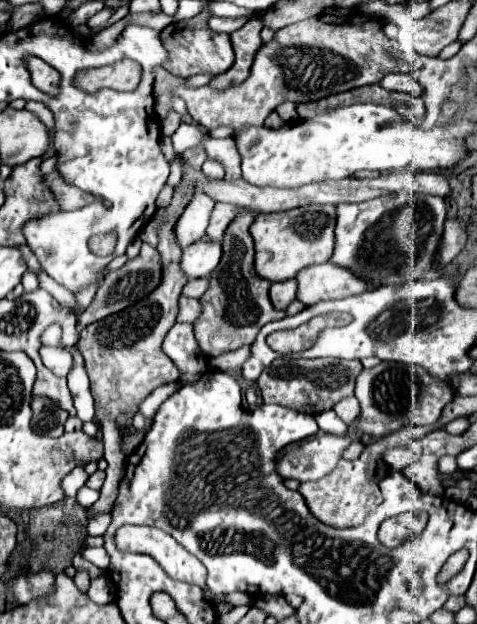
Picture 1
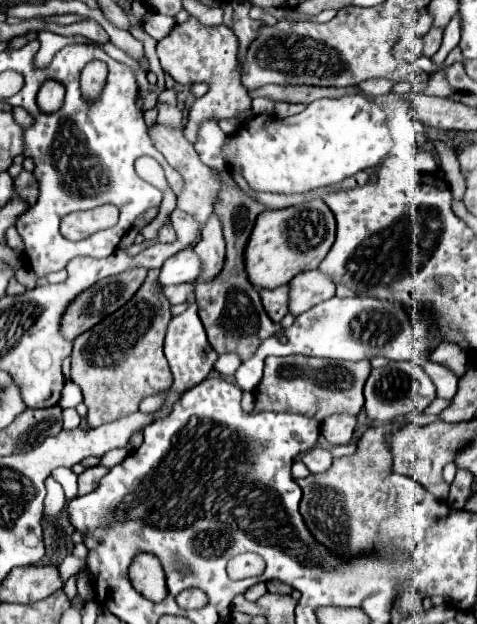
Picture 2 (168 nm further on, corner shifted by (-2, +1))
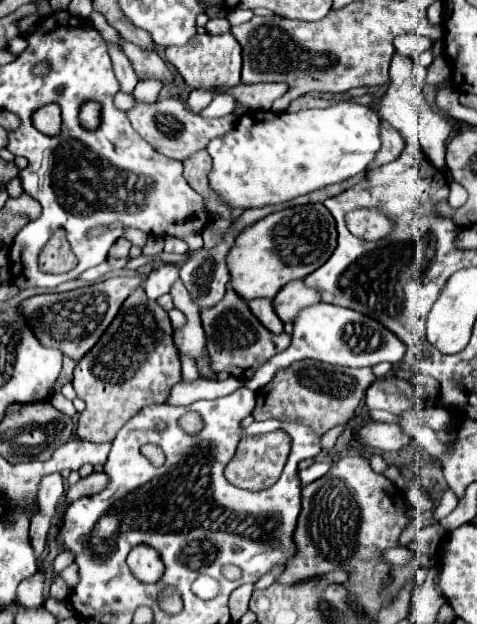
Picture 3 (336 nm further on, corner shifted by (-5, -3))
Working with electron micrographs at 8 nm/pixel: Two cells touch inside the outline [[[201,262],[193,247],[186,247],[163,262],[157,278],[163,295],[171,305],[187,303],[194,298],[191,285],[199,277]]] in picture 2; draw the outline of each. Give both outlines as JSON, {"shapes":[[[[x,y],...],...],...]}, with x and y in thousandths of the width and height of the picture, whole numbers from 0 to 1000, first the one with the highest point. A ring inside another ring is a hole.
{"shapes":[[[[390,396],[342,420],[329,446],[335,460],[403,454],[417,444],[421,420],[405,396]]],[[[400,454],[367,455],[342,460],[342,473],[358,489],[392,486],[407,478],[407,460]]]]}

